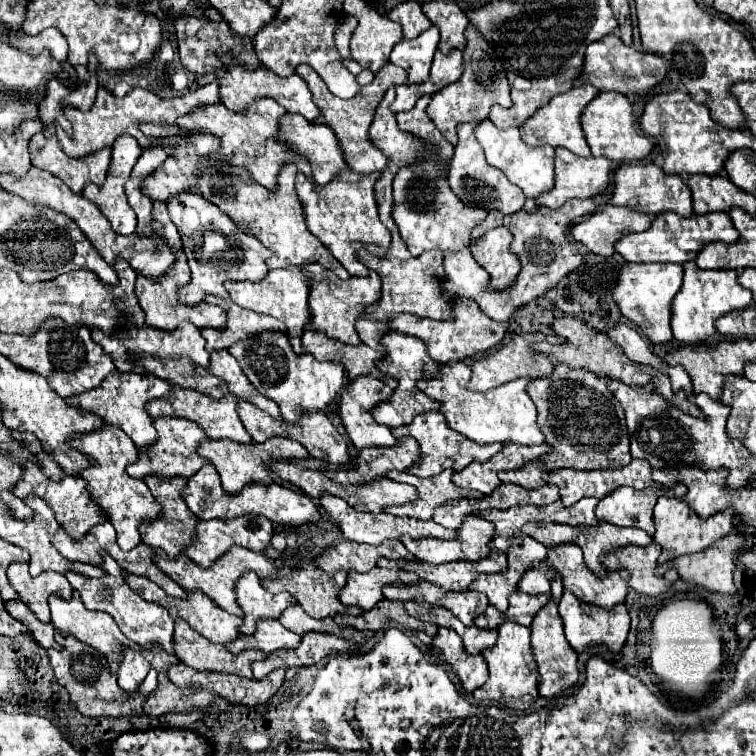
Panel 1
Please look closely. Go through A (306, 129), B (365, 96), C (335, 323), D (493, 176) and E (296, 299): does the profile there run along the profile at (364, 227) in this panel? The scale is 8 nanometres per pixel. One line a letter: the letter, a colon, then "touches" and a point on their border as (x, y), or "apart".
A: touches (328, 183)
B: touches (364, 174)
C: touches (362, 275)
D: apart
E: apart

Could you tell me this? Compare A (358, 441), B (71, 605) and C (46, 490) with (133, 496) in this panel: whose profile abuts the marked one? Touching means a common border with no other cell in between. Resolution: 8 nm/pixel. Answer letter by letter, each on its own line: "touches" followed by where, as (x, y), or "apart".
A: apart
B: apart
C: touches (91, 497)

